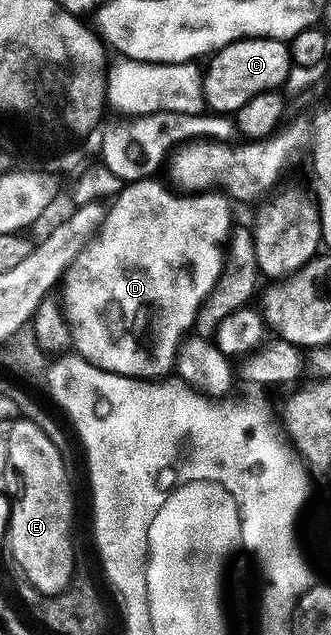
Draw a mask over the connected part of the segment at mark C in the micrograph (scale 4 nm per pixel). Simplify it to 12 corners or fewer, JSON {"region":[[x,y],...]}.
{"region":[[239,39],[202,71],[204,101],[235,113],[283,88],[293,65],[282,39]]}

